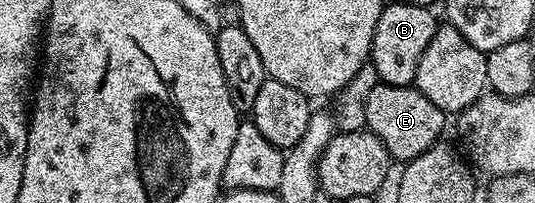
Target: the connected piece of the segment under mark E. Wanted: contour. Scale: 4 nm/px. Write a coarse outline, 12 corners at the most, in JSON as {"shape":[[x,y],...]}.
{"shape":[[379,82],[365,127],[394,160],[442,138],[445,112],[413,85]]}

